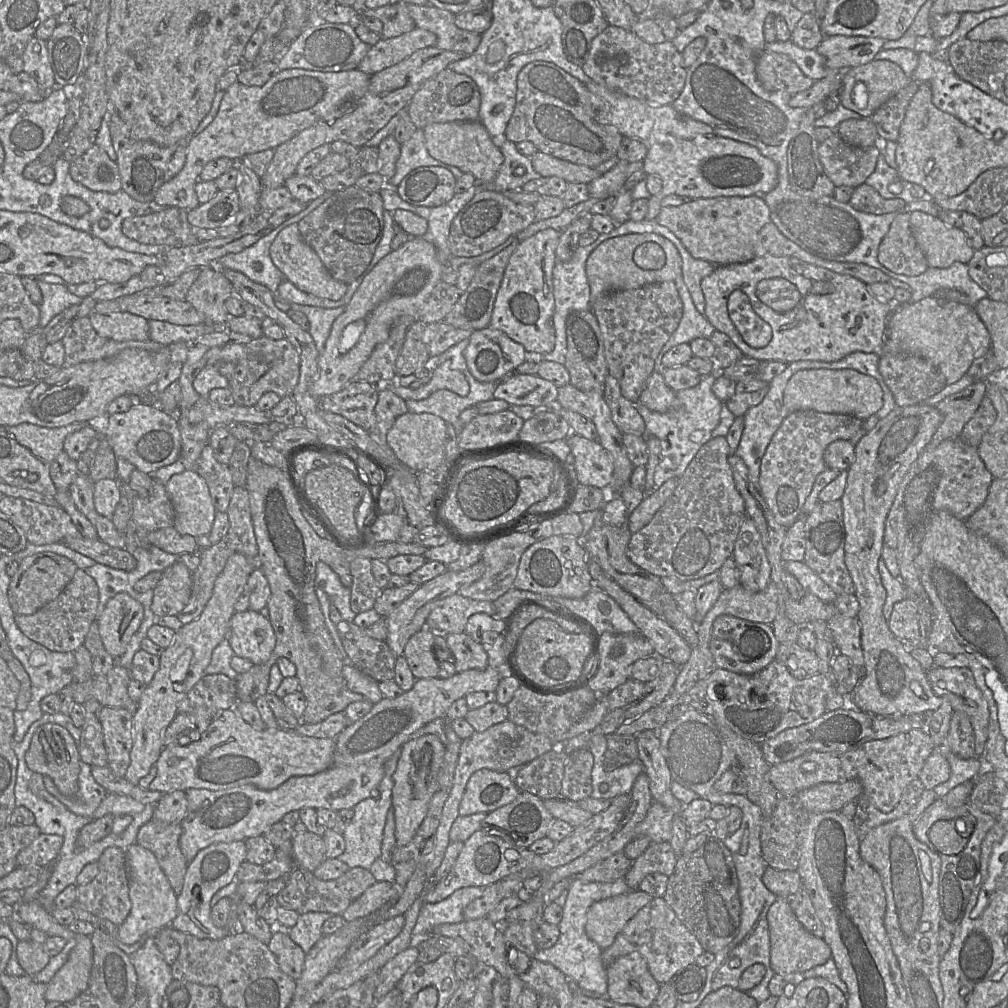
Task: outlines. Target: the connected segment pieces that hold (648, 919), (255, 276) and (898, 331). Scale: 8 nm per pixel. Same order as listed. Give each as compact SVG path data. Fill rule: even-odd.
M653 898L631 918L618 933L614 943L602 951L601 961L608 968L617 958L638 952L646 960L648 969L659 984L670 982L681 969L695 963L705 950L697 938L677 917L664 898Z
M326 191L320 197L312 200L300 213L289 218L253 245L238 253L229 253L215 264L220 269L232 269L246 275L252 281L266 286L274 295L283 281L284 275L274 265L270 257L270 246L278 233L291 224L297 224L311 211L321 205L334 192Z
M927 297L917 302L900 305L891 314L885 331L882 354L912 354L920 356L936 366L945 376L946 383L953 384L967 374L972 362L991 350L991 338L987 327L974 307L937 297Z

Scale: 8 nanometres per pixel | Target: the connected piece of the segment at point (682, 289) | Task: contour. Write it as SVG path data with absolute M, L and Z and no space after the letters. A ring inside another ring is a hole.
M677 277L674 282L682 300L683 313L678 327L665 343L655 361L654 371L660 373L663 373L662 358L672 347L682 343L689 344L692 340L700 337L709 338L712 332L715 331L709 325L707 318L695 307L683 277Z

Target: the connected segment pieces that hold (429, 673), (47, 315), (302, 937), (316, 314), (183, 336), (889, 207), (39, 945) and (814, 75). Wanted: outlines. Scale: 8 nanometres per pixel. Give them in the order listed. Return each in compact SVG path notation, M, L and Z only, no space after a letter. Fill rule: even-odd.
M424 627L411 636L405 645L403 655L416 680L438 676L439 662L433 653L435 633Z
M38 281L43 300L39 305L40 321L38 331L42 331L49 321L66 308L82 302L83 298L71 293L66 284Z
M324 912L301 914L295 926L285 931L305 953L308 953L322 938L323 923L331 916L332 914Z
M288 303L290 308L302 312L309 321L309 334L318 352L322 352L329 337L333 322L345 311L346 306L321 308L297 303Z
M149 320L149 340L158 342L163 346L183 342L192 343L208 330L206 324L176 325L167 321Z
M866 183L854 188L848 203L855 210L875 215L895 212L901 210L906 205L905 201L900 198L883 198L877 190Z
M31 928L30 939L18 942L18 962L24 972L31 977L35 977L49 962L50 956L44 950L47 937L41 930Z
M792 40L766 43L765 50L789 56L799 66L801 71L814 81L831 74L831 70L826 66L825 58L816 49L803 49Z

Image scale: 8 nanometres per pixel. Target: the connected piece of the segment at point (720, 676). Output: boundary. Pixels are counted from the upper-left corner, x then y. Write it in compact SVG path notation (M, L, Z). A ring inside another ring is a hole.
M776 659L761 671L751 675L737 674L716 667L686 693L669 694L661 703L639 718L622 724L615 734L635 736L644 730L658 731L670 720L674 707L688 704L710 717L716 725L725 726L742 738L761 746L782 731L811 723L825 714L826 701L834 693L837 693L836 686L825 675L819 673L799 680ZM718 686L723 687L723 695L718 694Z

